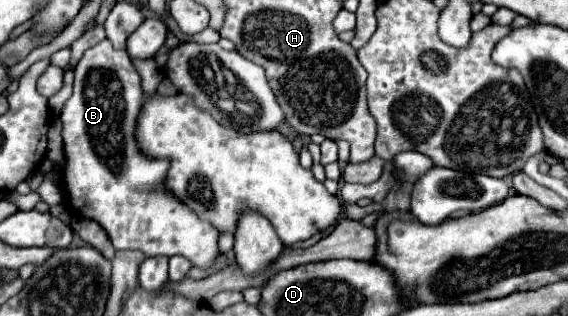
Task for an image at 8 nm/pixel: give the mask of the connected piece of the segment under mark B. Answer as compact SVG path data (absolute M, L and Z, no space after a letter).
M108 39L90 47L74 69L74 93L62 109L62 137L64 137L64 185L74 213L88 217L104 227L112 245L130 251L142 251L146 257L186 257L192 267L212 269L220 257L218 231L208 223L198 219L186 205L172 197L164 189L164 177L168 171L168 161L150 159L138 151L136 145L136 117L144 103L144 91L140 85L140 75L134 69L130 57L122 49L114 49Z

